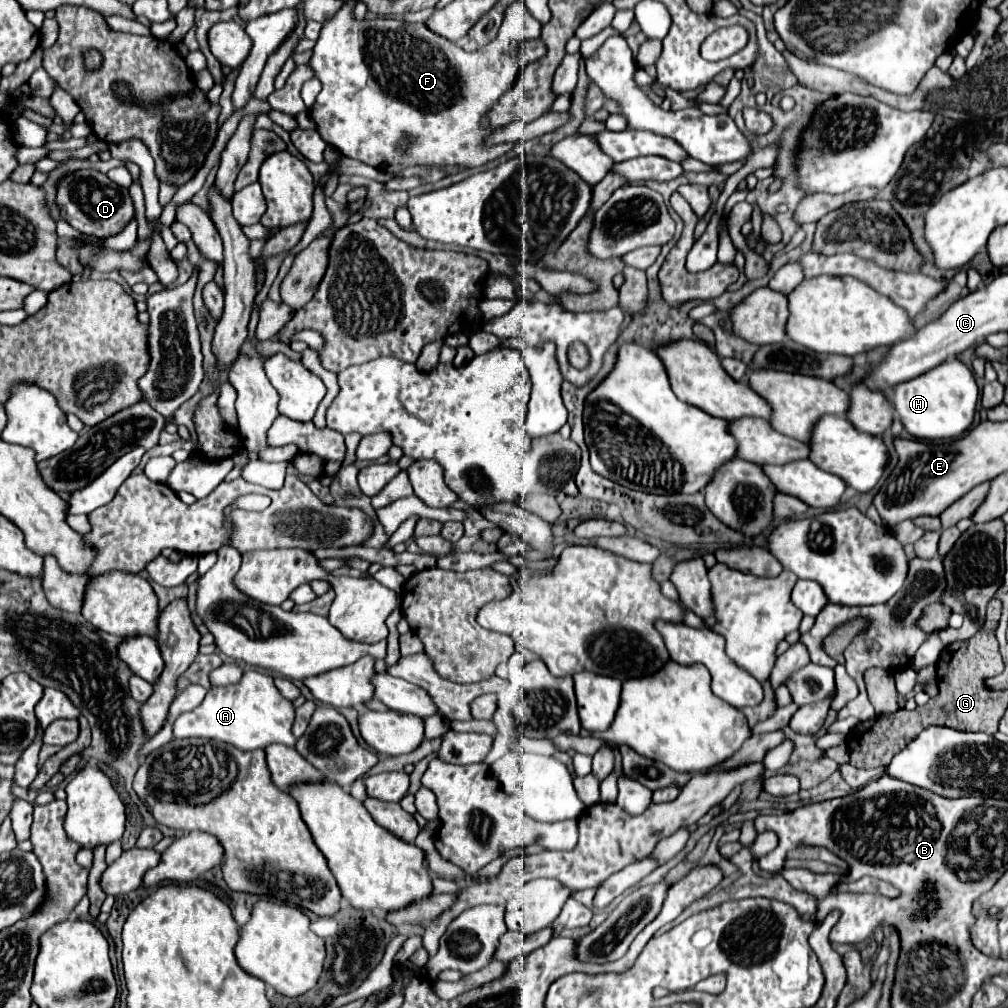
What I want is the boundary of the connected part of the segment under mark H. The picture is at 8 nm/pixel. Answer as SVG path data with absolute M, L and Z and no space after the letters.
M958 359L944 361L942 365L926 371L926 375L918 375L916 379L902 381L902 385L894 385L894 409L904 425L904 429L914 437L914 439L948 439L948 437L958 437L962 435L974 421L974 411L978 403L978 385L974 381L974 373Z

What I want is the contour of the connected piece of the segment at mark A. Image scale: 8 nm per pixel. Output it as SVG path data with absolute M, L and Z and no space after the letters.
M250 669L234 685L212 687L202 705L198 705L194 711L178 715L178 719L172 723L172 729L176 739L182 737L218 739L242 751L264 749L270 743L284 743L288 747L294 747L296 745L296 737L292 735L294 713L296 711L292 701L282 697L278 687L274 685L272 675Z

